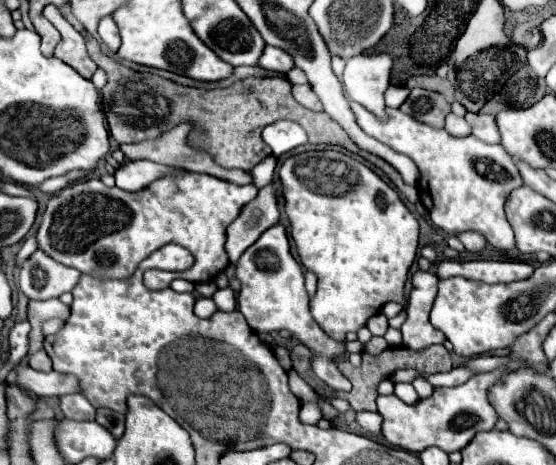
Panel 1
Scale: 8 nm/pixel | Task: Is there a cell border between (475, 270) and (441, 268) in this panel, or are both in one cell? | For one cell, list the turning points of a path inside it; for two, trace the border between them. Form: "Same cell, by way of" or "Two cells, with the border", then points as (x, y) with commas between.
Same cell, by way of (458, 270)

